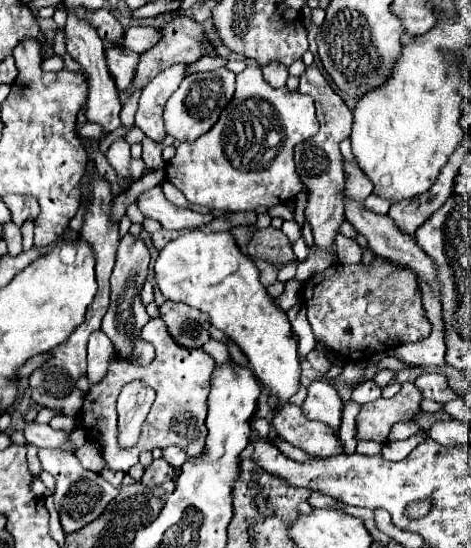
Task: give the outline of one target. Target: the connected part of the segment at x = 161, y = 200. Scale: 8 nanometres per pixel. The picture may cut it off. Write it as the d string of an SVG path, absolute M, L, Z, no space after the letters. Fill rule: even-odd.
M153 187L137 197L139 209L145 217L157 219L165 229L197 229L213 219L213 215L201 215L189 209L181 209L165 199L161 187Z

